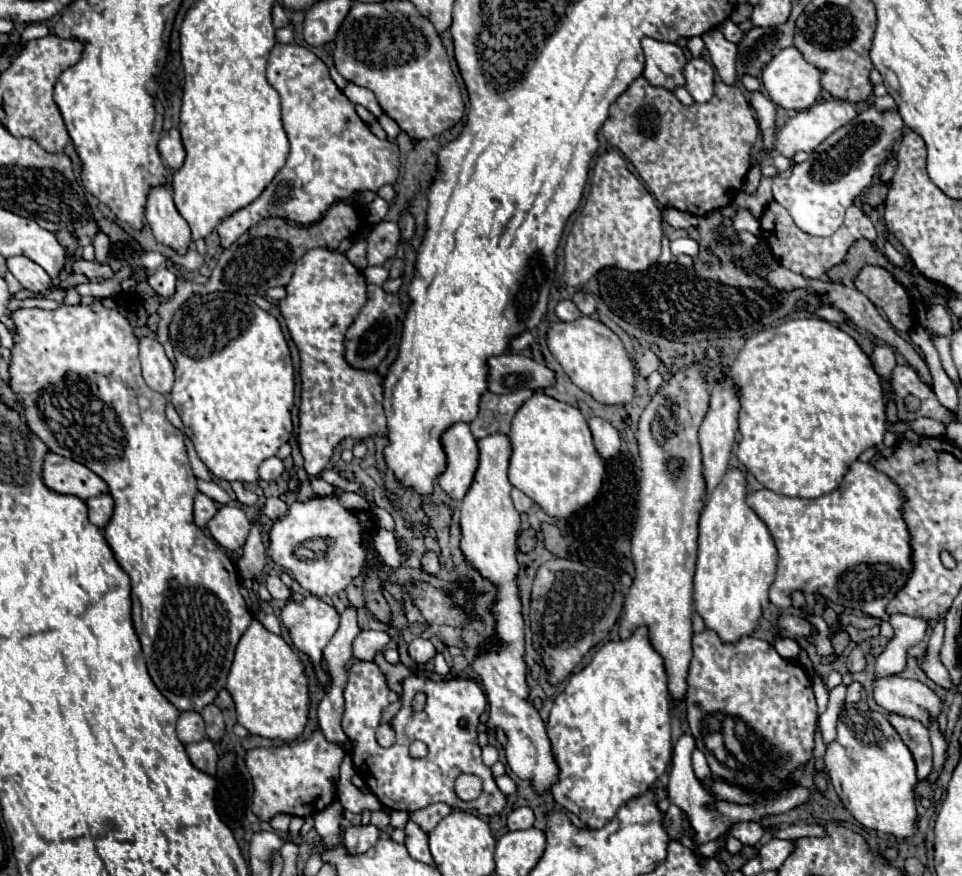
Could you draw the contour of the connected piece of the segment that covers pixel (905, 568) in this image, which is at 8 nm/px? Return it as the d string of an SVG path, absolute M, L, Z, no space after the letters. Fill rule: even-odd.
M863 461L851 463L839 487L819 499L793 499L769 489L747 493L747 505L767 525L779 551L777 579L769 591L771 603L779 609L789 609L791 593L819 593L827 601L889 621L885 605L897 595L911 573L911 545L907 525L901 517L901 503L903 499L897 485L885 473L879 473Z

